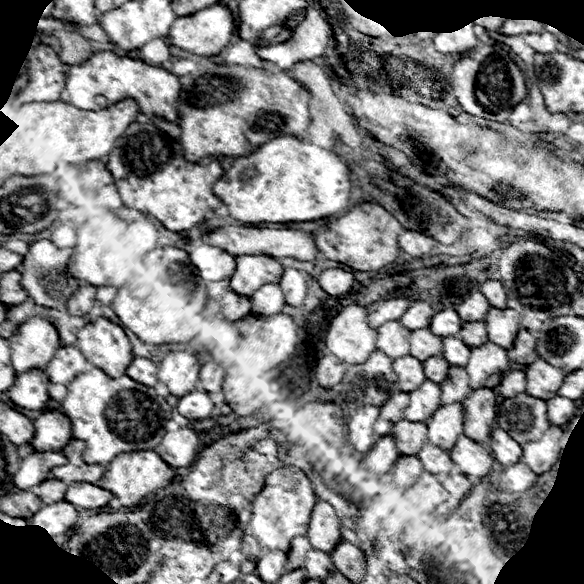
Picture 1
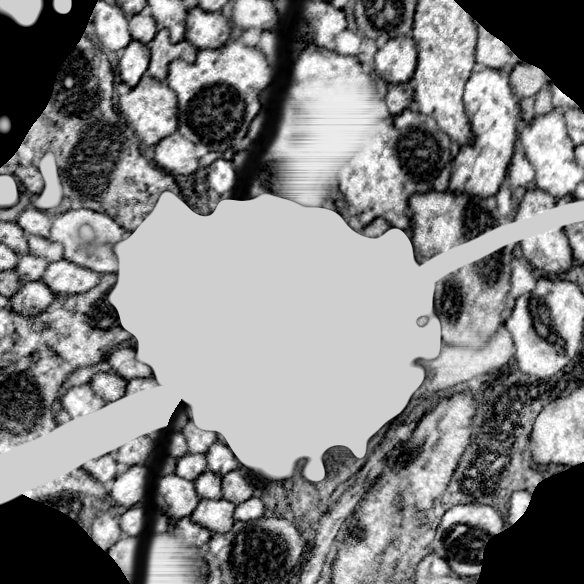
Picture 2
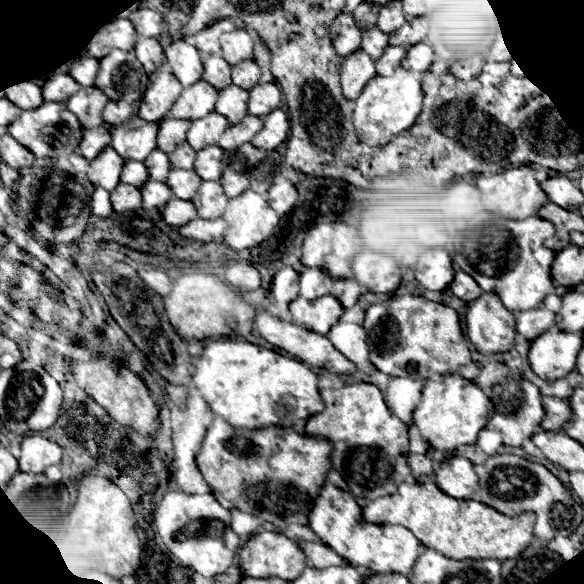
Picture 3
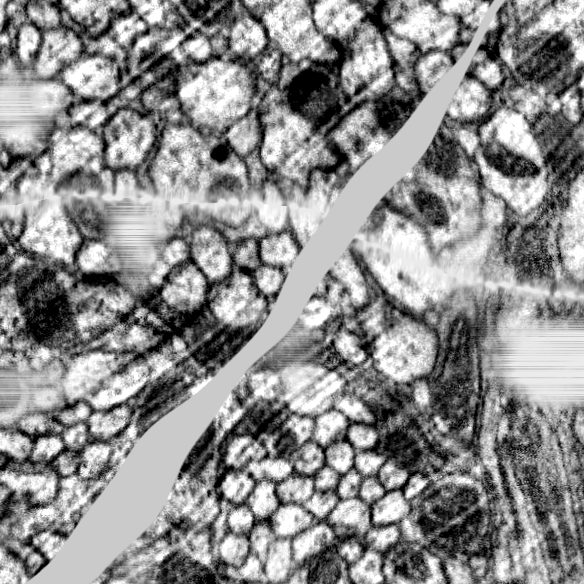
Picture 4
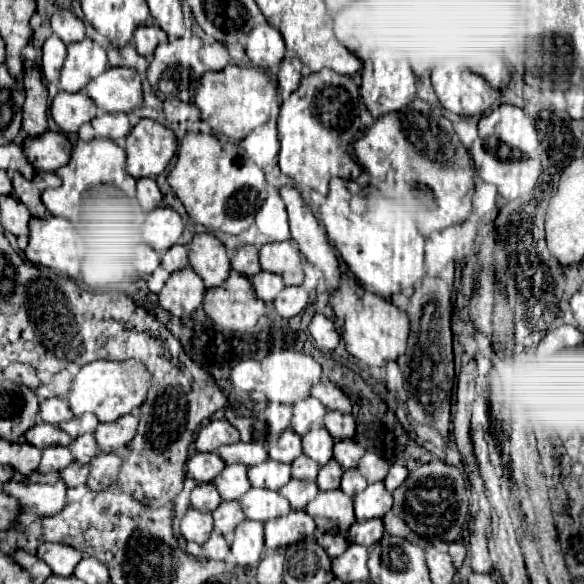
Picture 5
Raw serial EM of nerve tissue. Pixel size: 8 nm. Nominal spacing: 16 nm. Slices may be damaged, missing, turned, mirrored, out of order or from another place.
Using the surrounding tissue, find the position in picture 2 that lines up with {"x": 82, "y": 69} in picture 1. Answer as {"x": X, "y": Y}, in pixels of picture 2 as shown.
{"x": 505, "y": 87}

